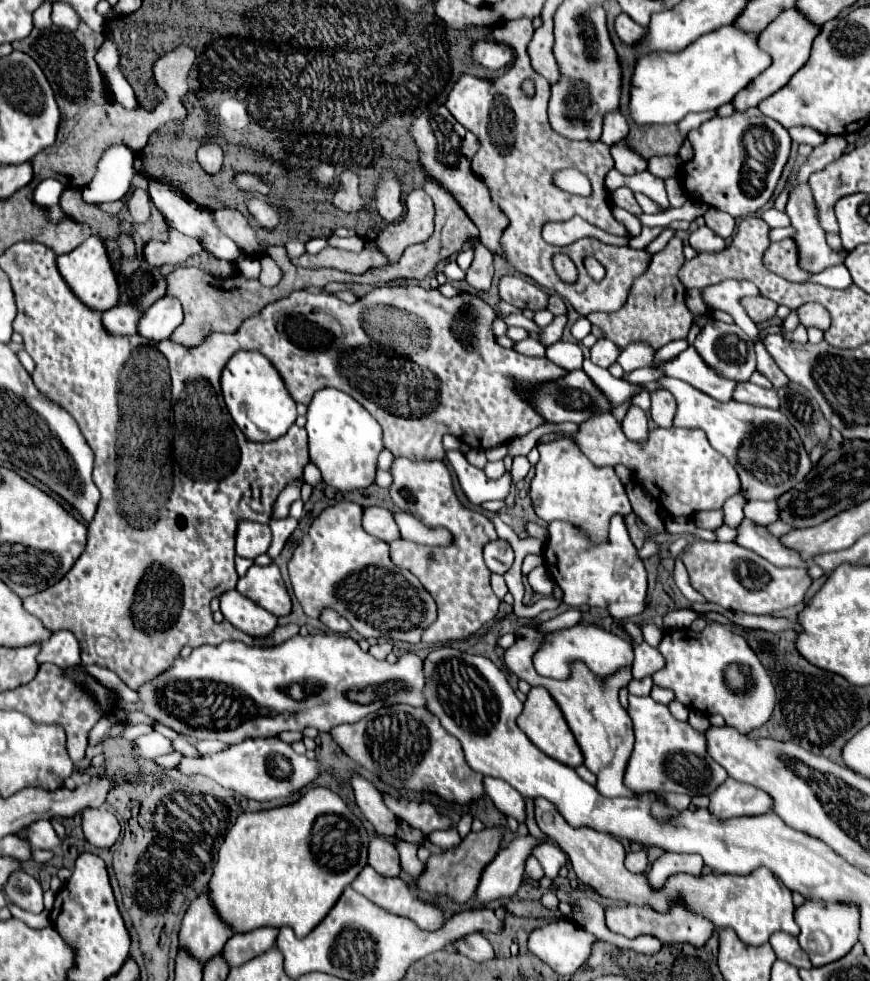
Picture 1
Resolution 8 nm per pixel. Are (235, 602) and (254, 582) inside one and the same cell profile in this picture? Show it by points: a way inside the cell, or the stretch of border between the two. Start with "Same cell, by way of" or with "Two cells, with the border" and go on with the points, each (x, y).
Two cells, with the border (234, 590), (237, 590), (241, 595), (245, 595), (245, 597), (248, 597), (251, 601), (254, 601), (257, 605), (260, 605), (278, 618)

